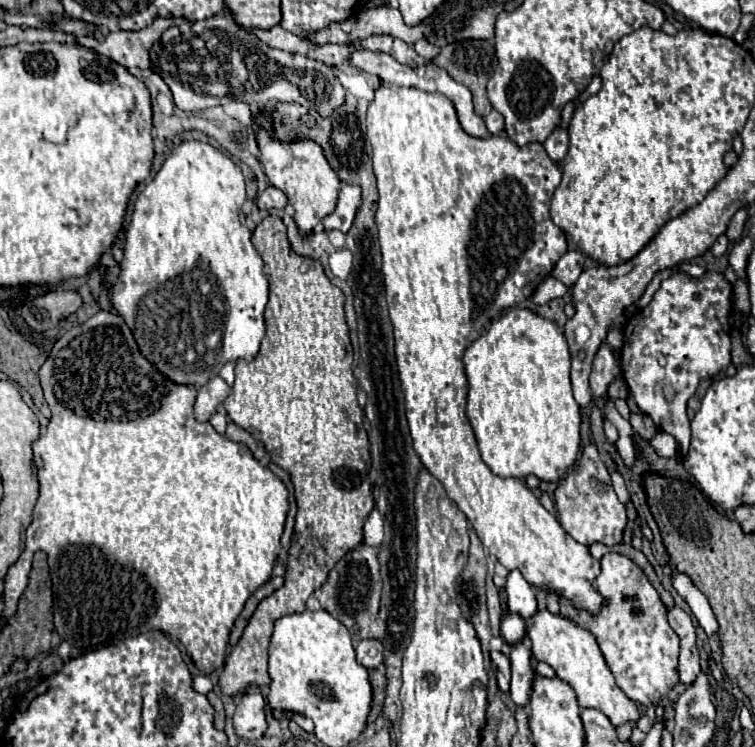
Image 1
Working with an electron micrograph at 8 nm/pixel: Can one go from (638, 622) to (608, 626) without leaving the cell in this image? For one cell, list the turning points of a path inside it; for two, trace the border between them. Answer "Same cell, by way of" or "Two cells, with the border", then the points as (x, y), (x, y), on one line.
Same cell, by way of (614, 616)

